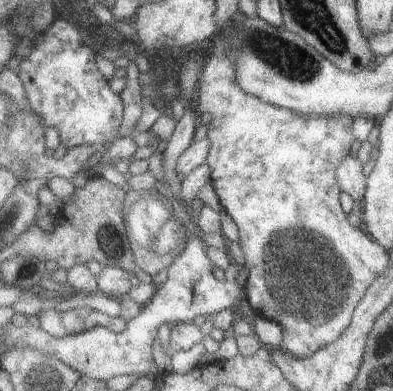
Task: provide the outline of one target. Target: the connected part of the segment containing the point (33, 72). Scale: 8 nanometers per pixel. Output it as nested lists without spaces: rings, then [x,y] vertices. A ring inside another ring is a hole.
[[[58,17],[53,24],[38,38],[32,46],[32,52],[24,56],[20,62],[17,74],[25,88],[26,102],[34,112],[36,120],[42,122],[45,130],[56,128],[60,134],[61,144],[68,150],[70,147],[81,145],[96,146],[112,142],[118,136],[123,120],[123,101],[120,94],[115,94],[108,80],[102,76],[96,67],[95,50],[84,41],[78,26]]]

